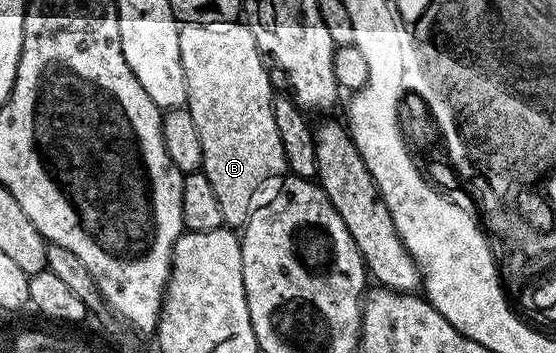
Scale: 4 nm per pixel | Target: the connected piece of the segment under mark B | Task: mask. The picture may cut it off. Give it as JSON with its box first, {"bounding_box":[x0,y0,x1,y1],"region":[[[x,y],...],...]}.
{"bounding_box":[178,21,287,229],"region":[[[242,21],[188,23],[179,26],[178,36],[180,65],[184,69],[186,82],[184,105],[192,113],[192,121],[196,121],[196,133],[200,133],[200,145],[204,149],[201,171],[212,184],[216,201],[220,201],[223,224],[231,229],[245,228],[254,212],[256,191],[269,179],[277,180],[287,172],[284,145],[280,145],[280,133],[276,133],[276,117],[272,117],[275,92],[270,91],[267,64],[262,52],[258,50],[256,37],[252,37],[252,29]]]}

